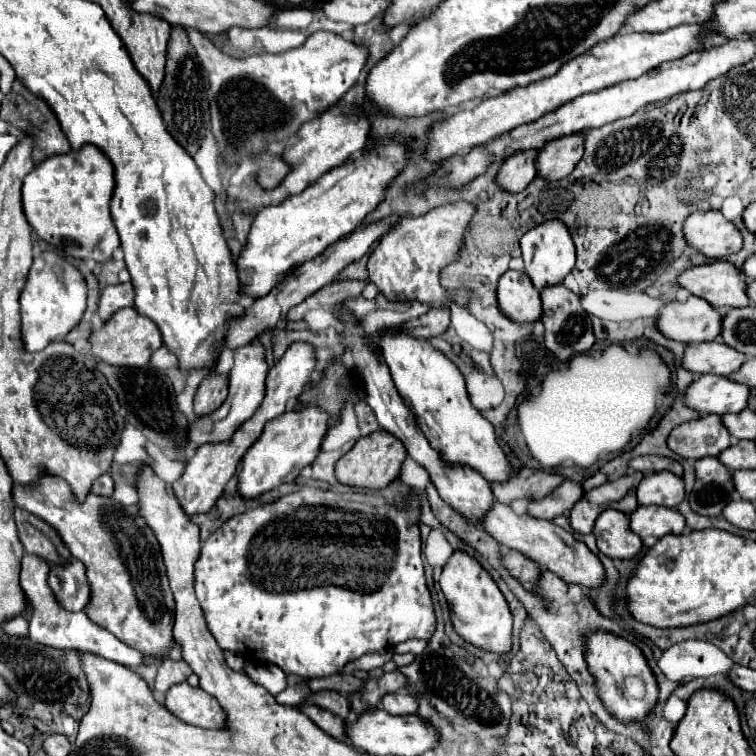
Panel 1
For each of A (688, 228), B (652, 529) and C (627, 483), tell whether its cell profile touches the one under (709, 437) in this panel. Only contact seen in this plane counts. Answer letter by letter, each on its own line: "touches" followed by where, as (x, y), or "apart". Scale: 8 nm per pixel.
A: apart
B: apart
C: apart

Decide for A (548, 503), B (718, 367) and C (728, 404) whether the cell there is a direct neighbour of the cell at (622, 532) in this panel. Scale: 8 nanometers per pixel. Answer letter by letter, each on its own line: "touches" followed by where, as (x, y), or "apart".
A: apart
B: apart
C: apart

